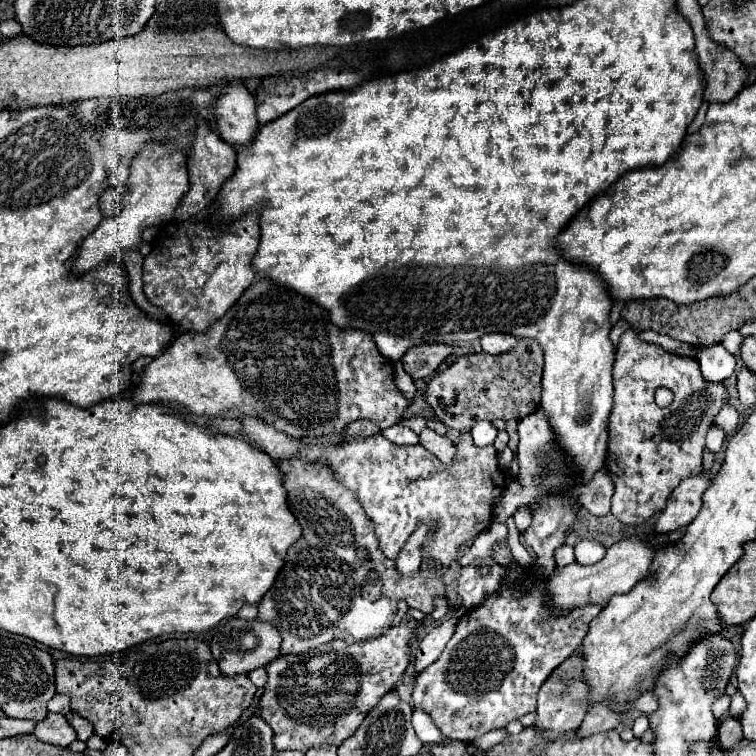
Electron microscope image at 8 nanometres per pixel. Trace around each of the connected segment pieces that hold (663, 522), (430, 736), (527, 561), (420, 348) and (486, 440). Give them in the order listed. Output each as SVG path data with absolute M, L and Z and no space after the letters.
M705 475L687 477L677 485L677 489L669 495L667 507L659 515L655 523L655 533L671 533L679 527L689 525L703 505L703 493L711 485L711 479Z
M413 707L413 727L417 731L417 735L421 737L423 743L447 743L453 741L447 735L441 735L441 731L435 727L433 719L421 711L421 707Z
M507 517L505 525L507 525L508 527L509 531L508 544L511 548L514 561L519 565L525 567L532 565L534 560L531 558L526 548L524 548L519 541L519 534L516 525L514 523L514 519L511 519L511 517Z
M447 344L417 345L403 355L401 362L413 380L425 379L433 375L452 352L452 346Z
M477 421L471 429L471 435L473 435L473 441L479 445L479 447L485 447L485 445L491 445L497 437L497 429L489 423L489 421Z

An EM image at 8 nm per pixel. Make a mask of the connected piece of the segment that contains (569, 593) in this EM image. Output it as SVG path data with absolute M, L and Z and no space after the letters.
M631 537L625 541L615 543L613 547L609 547L607 555L595 563L595 565L579 565L579 563L571 563L567 567L559 567L551 573L549 577L549 593L551 593L551 607L555 611L571 611L573 607L583 607L589 603L597 603L601 607L605 607L609 603L609 599L617 593L627 593L635 587L635 583L639 583L641 579L649 577L649 567L653 561L653 555L659 551L661 547L651 547L645 541Z

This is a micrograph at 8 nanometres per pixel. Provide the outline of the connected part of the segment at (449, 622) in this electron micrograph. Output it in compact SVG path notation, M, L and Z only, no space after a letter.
M449 617L419 641L419 649L417 649L415 659L413 659L416 674L441 657L447 641L451 639L451 635L455 631L455 625L457 625L457 619Z

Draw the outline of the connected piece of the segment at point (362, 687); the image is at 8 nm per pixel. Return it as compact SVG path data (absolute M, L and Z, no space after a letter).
M405 617L399 625L393 625L379 637L353 645L333 639L295 657L297 661L293 663L291 655L281 655L281 659L269 663L265 667L269 681L259 701L259 715L273 729L275 751L309 751L321 743L339 747L349 739L379 699L401 681L409 665L407 641L417 633L417 627L419 623L415 619Z

